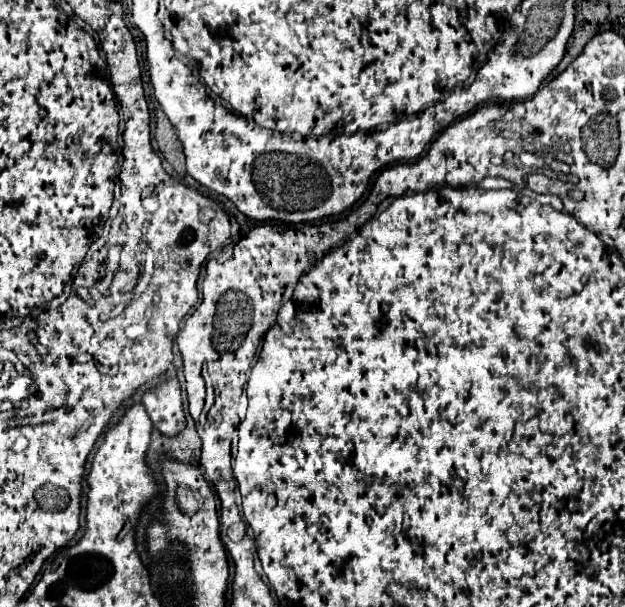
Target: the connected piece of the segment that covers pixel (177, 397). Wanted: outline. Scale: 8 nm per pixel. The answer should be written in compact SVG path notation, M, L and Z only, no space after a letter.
M170 378L144 392L142 404L152 424L166 436L176 436L186 426L182 408L182 390L176 378Z

